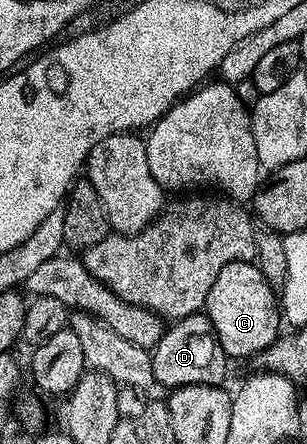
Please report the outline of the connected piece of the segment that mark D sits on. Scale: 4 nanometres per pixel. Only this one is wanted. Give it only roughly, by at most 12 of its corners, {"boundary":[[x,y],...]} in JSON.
{"boundary":[[201,311],[150,352],[155,385],[221,385],[228,357]]}

